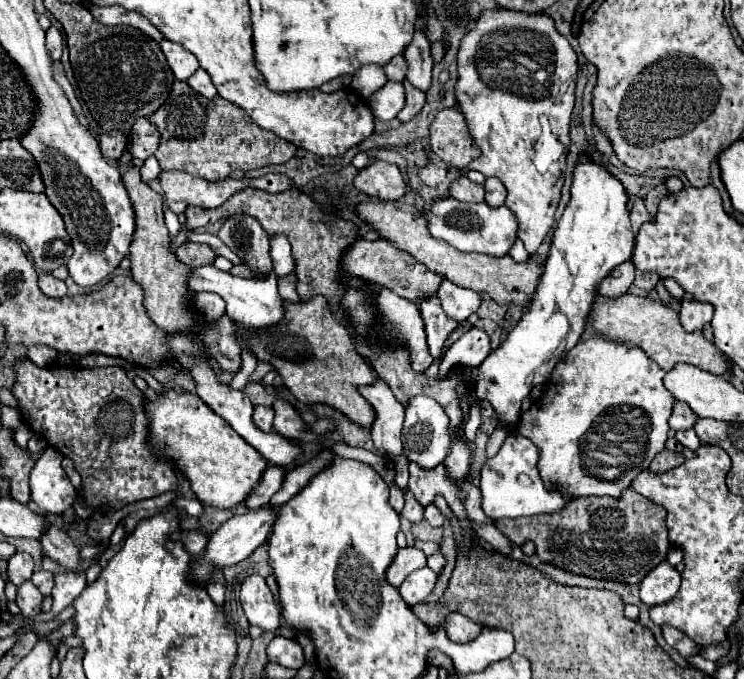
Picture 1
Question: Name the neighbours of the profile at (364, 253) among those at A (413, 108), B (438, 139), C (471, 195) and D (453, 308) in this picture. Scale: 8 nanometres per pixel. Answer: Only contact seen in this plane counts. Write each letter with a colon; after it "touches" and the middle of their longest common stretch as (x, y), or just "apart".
A: apart
B: apart
C: apart
D: touches (439, 286)

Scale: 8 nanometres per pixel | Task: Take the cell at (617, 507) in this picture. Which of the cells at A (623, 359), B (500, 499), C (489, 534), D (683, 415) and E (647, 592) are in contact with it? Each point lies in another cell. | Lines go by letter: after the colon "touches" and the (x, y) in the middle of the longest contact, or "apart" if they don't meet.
A: touches (600, 495)
B: touches (532, 515)
C: touches (503, 533)
D: apart
E: touches (651, 570)

